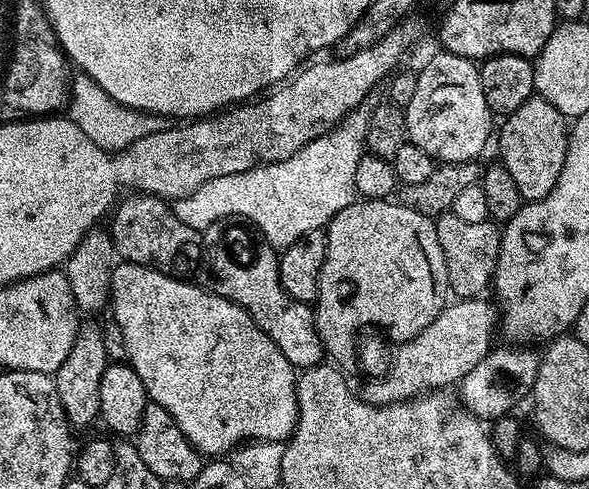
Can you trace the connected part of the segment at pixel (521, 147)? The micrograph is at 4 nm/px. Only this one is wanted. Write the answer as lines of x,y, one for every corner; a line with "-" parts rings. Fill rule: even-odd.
533,96
521,104
512,114
502,119
503,127
498,127
499,154
501,165
517,183
517,192
529,202
544,198
557,182
557,176
565,164
567,151
568,119
564,118
553,104
538,96

